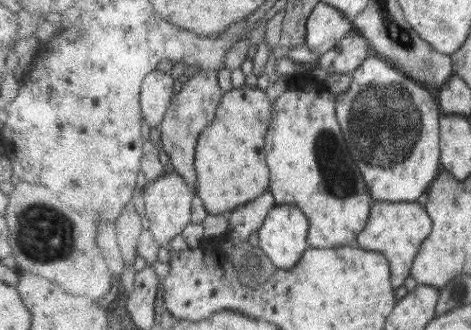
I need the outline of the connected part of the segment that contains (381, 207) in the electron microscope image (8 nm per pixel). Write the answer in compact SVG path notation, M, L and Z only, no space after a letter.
M375 201L368 228L361 234L357 245L372 252L386 253L391 260L394 275L413 277L412 269L424 244L434 234L436 221L427 206L418 202Z

